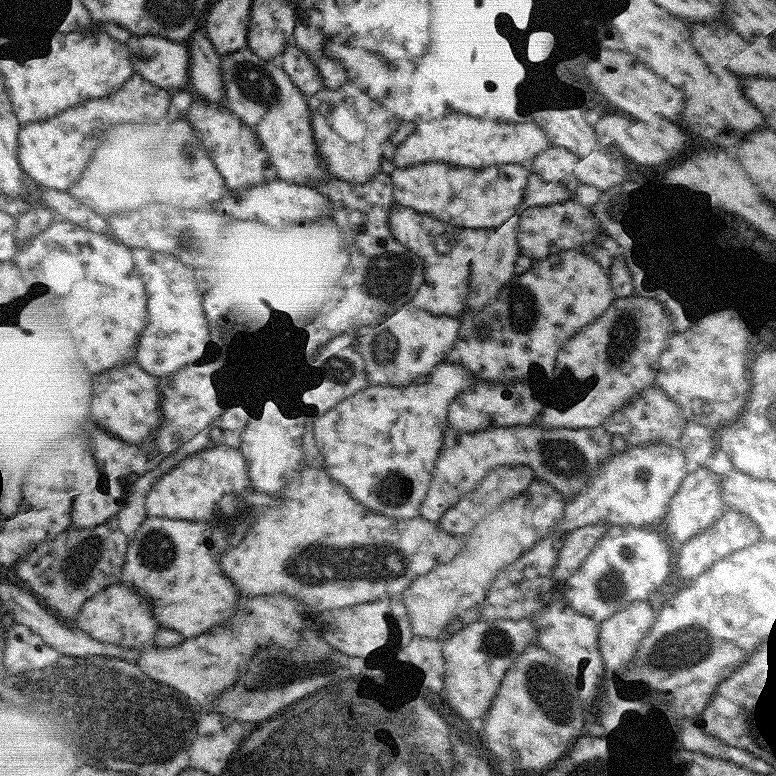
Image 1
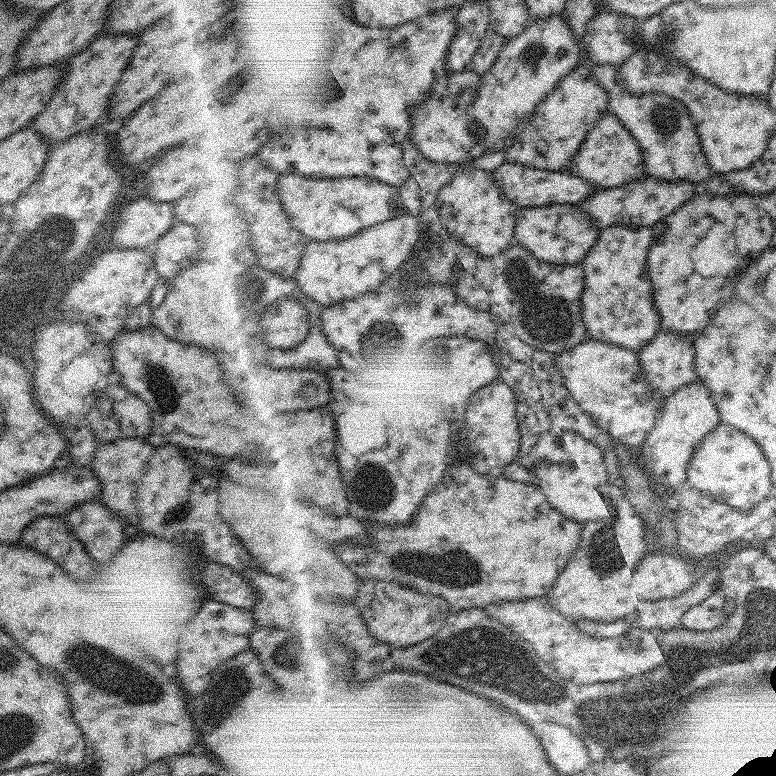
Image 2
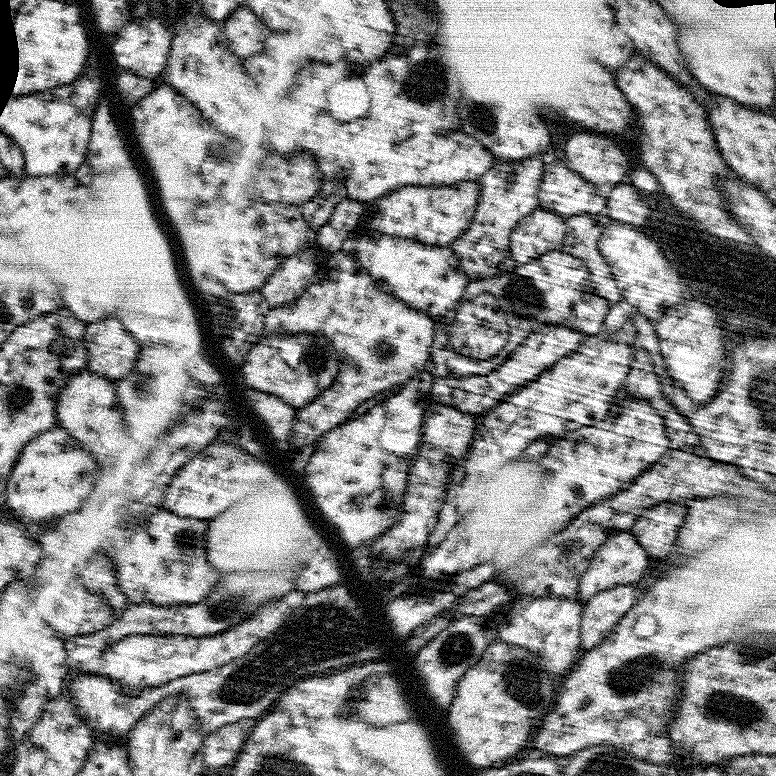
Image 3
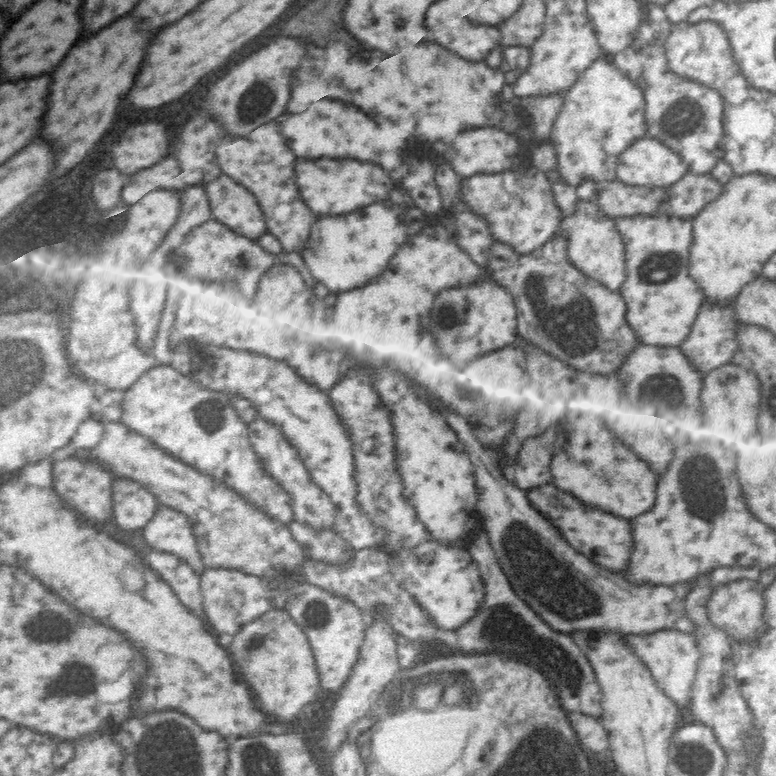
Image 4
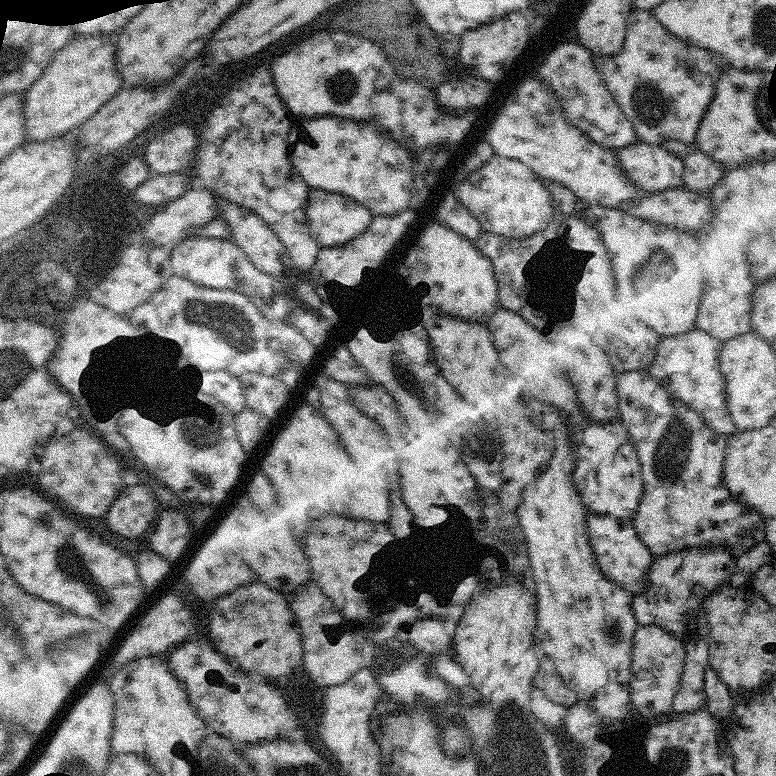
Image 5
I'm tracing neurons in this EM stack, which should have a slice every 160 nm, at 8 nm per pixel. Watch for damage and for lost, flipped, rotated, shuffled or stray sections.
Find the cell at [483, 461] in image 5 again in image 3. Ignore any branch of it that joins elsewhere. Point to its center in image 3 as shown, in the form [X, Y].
[382, 342]

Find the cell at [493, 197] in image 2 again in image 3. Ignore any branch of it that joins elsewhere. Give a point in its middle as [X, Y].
[243, 240]

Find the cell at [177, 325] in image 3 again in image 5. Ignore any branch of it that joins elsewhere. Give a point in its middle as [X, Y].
[652, 263]

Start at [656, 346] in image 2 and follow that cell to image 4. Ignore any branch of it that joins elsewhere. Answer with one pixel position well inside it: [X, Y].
[713, 341]

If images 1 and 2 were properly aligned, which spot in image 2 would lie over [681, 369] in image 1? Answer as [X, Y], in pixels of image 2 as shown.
[89, 385]

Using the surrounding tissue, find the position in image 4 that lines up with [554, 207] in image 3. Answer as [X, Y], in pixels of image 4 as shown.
[212, 181]

